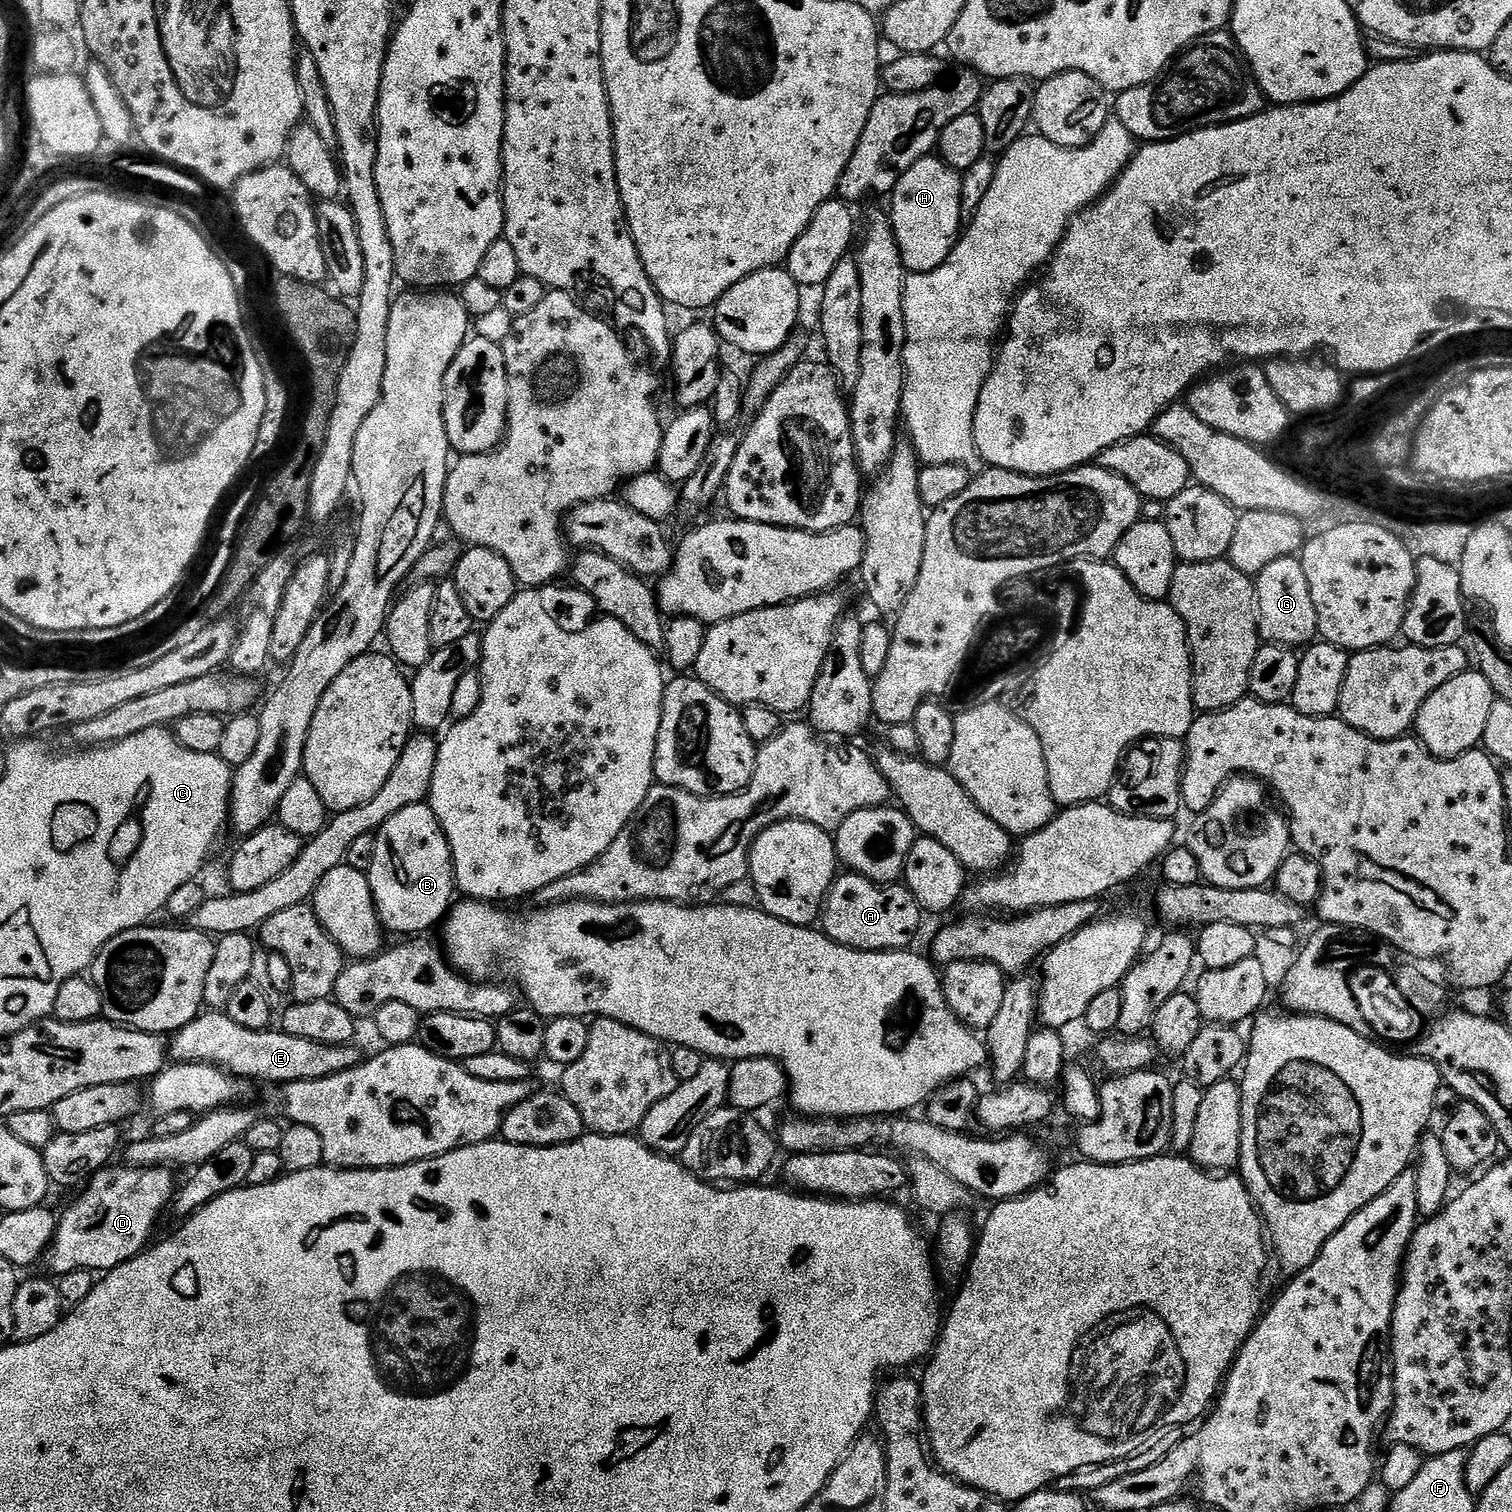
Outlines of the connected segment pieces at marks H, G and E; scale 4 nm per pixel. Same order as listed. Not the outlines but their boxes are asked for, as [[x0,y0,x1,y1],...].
[[890,155,962,273],[1254,556,1317,649],[170,1010,362,1086]]

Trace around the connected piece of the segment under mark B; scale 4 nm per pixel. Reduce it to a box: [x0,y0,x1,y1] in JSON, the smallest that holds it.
[366,802,457,938]

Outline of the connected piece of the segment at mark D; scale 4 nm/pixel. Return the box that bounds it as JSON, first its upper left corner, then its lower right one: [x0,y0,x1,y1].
[46,1166,178,1277]

